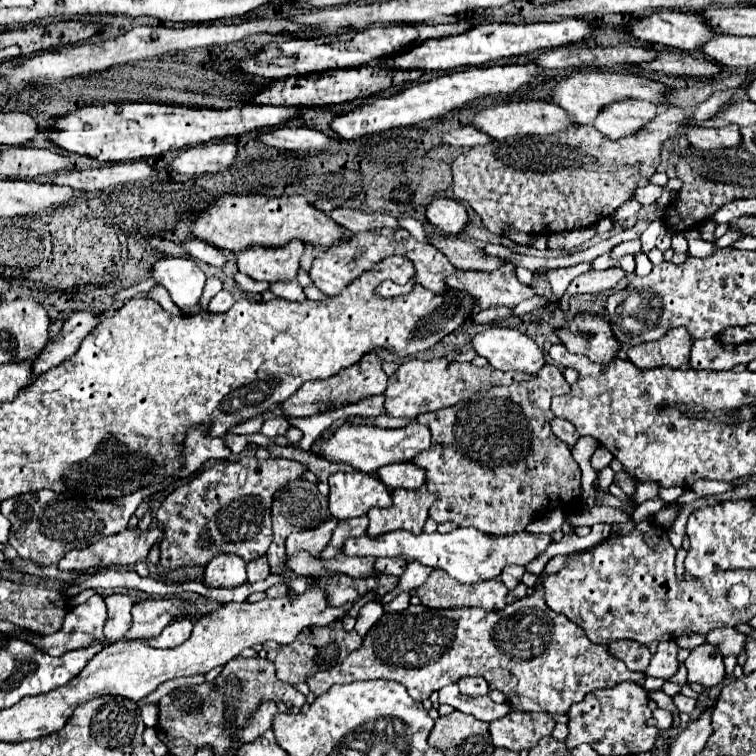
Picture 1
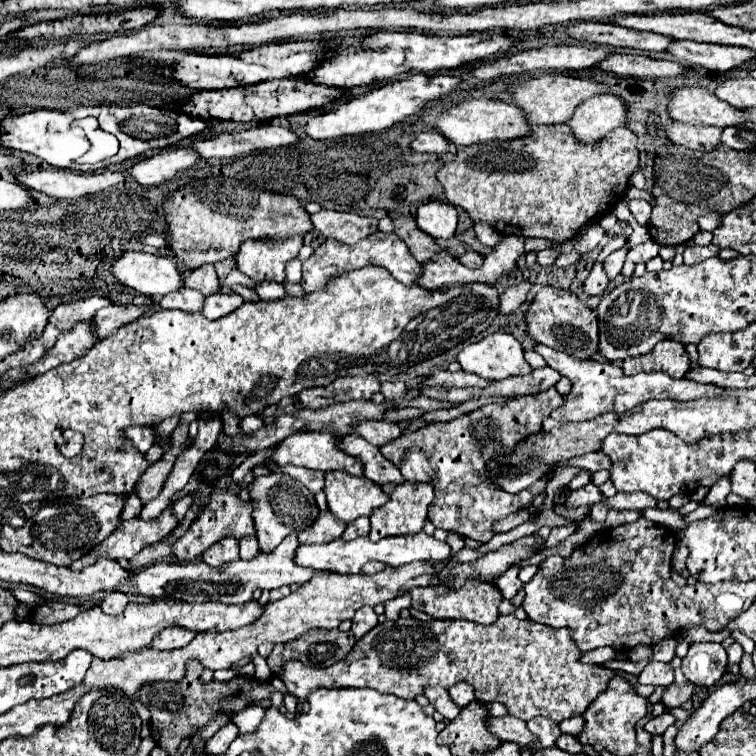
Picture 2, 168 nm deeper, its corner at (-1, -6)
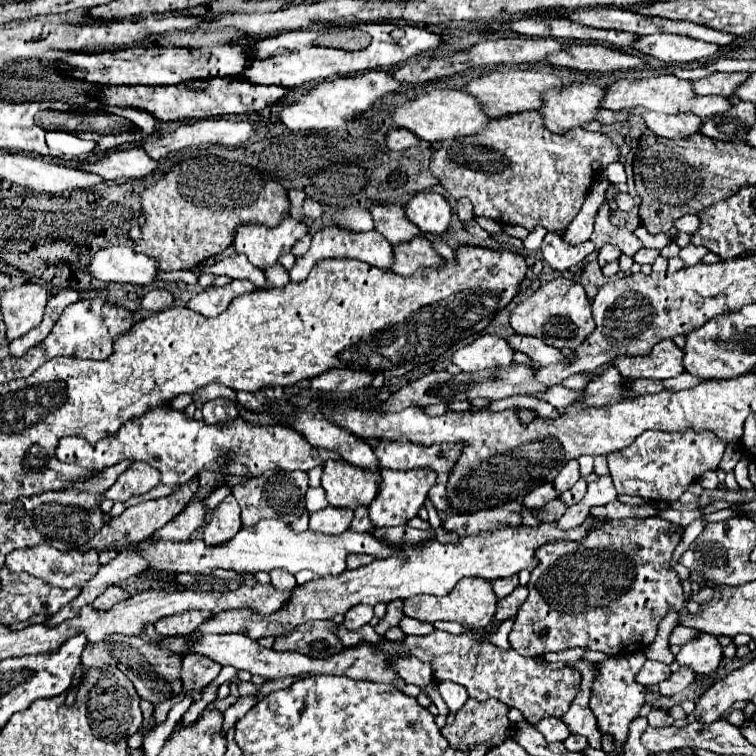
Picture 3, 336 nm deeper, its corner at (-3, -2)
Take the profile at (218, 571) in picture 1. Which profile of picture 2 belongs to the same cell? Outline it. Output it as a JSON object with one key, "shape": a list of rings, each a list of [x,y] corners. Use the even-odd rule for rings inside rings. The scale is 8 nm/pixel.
{"shape":[[[233,536],[223,538],[221,542],[213,544],[203,554],[203,560],[211,564],[211,568],[221,568],[223,564],[229,564],[231,560],[239,560],[239,542]]]}

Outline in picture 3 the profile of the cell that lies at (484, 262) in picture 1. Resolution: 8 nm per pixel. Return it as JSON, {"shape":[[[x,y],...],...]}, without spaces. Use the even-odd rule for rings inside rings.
{"shape":[[[375,204],[369,208],[369,214],[375,222],[375,232],[381,232],[391,244],[407,242],[419,236],[419,228],[407,220],[405,210],[397,204]]]}

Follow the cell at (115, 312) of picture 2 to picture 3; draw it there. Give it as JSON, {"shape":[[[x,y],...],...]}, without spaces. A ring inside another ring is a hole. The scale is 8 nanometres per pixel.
{"shape":[[[155,288],[155,290],[151,290],[149,294],[145,294],[145,298],[141,300],[141,306],[143,306],[145,310],[159,312],[159,310],[165,310],[165,308],[169,308],[173,302],[175,302],[175,296],[173,296],[171,292]]]}

